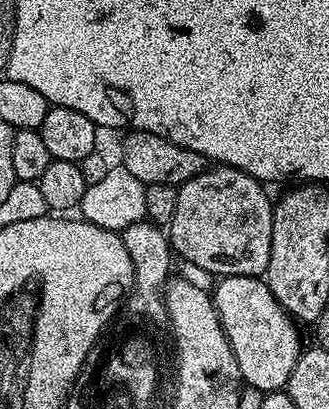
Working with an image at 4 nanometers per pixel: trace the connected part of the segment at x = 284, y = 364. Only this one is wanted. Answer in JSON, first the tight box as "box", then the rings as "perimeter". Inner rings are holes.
{"box":[213,276,301,393],"perimeter":[[[224,276],[213,288],[219,321],[229,338],[233,358],[237,358],[239,378],[244,385],[256,387],[263,393],[286,389],[289,374],[297,366],[301,351],[300,325],[273,298],[266,279],[257,276]]]}

